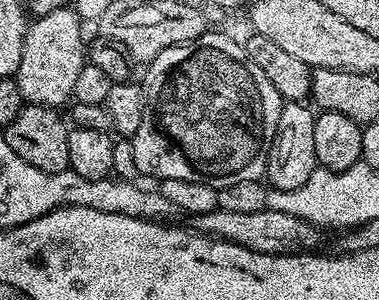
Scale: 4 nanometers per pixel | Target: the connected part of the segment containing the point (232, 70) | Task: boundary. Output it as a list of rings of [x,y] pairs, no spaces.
[[[209,29],[189,43],[163,49],[146,71],[149,72],[143,82],[143,121],[139,121],[139,129],[131,136],[133,163],[143,174],[154,175],[157,181],[199,181],[215,188],[264,176],[283,100],[275,85],[267,81],[263,69],[247,57],[240,42]]]

